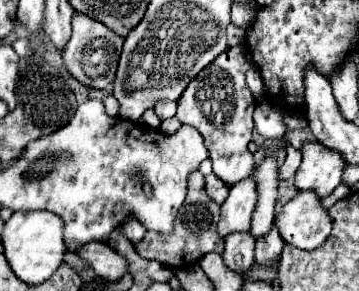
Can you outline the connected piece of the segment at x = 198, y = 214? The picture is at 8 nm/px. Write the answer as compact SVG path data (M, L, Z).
M194 170L188 176L188 196L186 202L180 208L176 228L170 234L158 234L158 232L146 232L146 236L136 244L136 252L142 258L158 260L160 264L168 264L170 268L182 268L182 264L194 264L208 252L224 252L224 238L218 234L218 216L220 206L214 200L208 200L206 188L204 188L204 176Z

